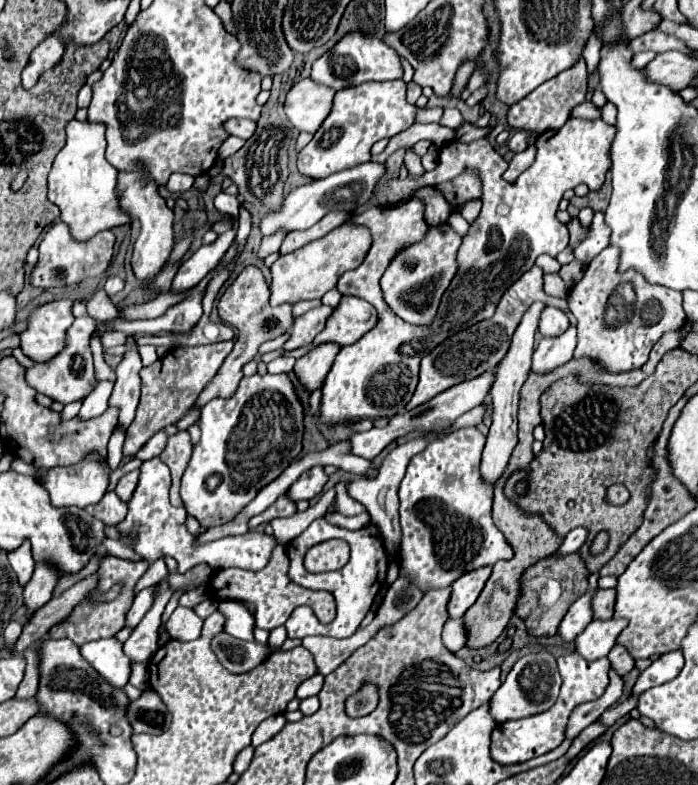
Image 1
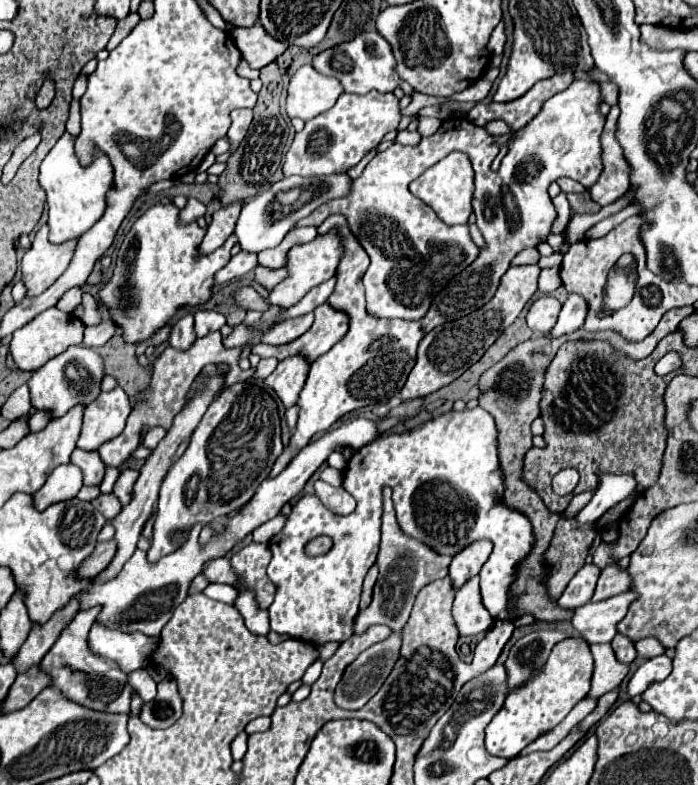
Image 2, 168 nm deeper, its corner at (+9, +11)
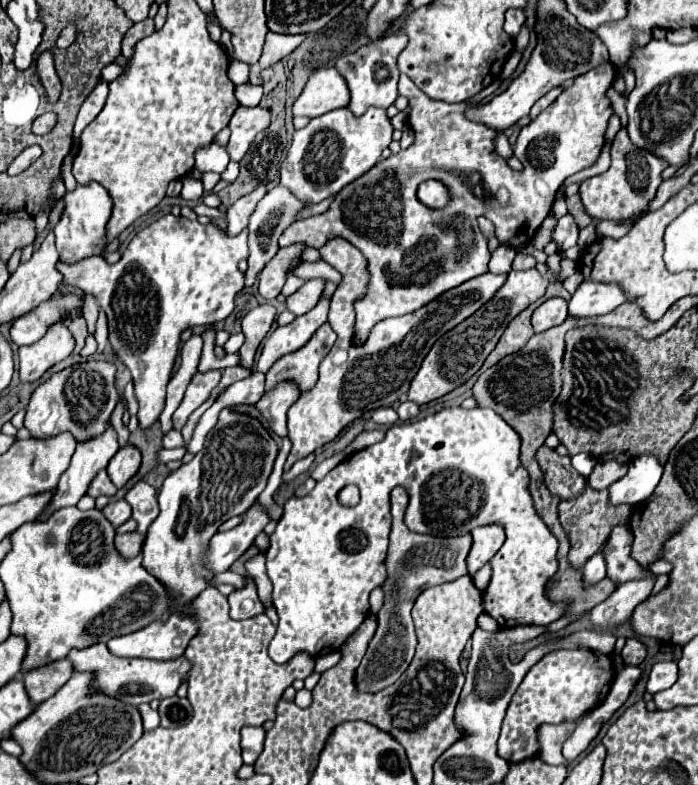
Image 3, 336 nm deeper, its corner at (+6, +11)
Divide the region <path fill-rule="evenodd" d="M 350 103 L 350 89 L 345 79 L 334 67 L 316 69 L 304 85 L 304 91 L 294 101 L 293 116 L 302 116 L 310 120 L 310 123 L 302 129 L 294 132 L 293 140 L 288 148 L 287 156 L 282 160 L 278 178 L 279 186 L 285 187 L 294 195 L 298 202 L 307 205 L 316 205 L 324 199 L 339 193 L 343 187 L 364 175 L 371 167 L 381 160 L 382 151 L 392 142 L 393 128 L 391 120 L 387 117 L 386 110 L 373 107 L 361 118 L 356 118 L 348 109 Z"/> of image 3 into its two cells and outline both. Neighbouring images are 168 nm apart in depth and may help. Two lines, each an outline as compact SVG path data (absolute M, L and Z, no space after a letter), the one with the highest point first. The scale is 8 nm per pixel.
M334 67L316 69L304 85L304 91L294 101L293 116L309 120L333 110L348 107L350 89L345 79Z
M345 107L310 119L308 125L294 132L287 156L279 166L279 186L290 191L298 202L321 203L381 160L382 151L392 142L393 128L386 110L377 107L370 108L361 118Z

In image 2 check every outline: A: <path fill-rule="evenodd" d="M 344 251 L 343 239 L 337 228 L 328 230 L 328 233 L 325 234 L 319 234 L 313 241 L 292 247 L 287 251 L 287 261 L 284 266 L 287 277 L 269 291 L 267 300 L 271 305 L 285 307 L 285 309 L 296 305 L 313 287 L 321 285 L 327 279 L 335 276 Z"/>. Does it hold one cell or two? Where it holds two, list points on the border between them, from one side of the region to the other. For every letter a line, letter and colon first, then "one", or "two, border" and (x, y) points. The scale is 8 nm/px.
A: one

